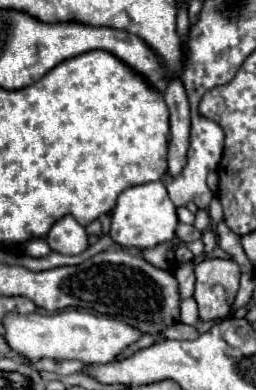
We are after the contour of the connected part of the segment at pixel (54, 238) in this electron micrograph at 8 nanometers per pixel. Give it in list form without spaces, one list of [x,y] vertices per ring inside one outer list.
[[[65,216],[53,224],[47,234],[47,244],[59,254],[81,254],[89,246],[89,236],[85,226],[81,226],[73,216]]]

